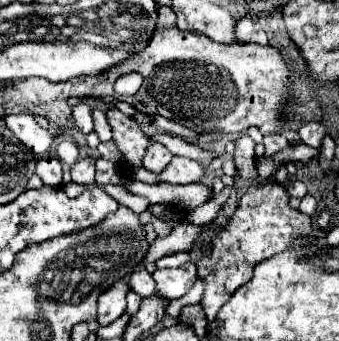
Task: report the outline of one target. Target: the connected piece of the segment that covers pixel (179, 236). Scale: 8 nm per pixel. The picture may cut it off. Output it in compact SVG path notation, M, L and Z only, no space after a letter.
M178 222L172 232L164 238L156 238L156 242L150 246L146 258L140 262L138 268L144 268L150 262L156 262L158 258L172 256L178 252L190 252L194 244L200 240L204 232L204 226L194 226L190 222Z

